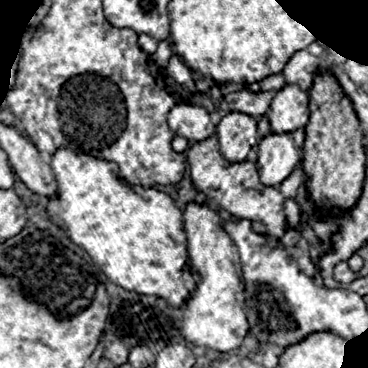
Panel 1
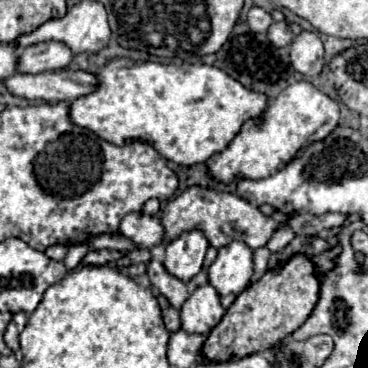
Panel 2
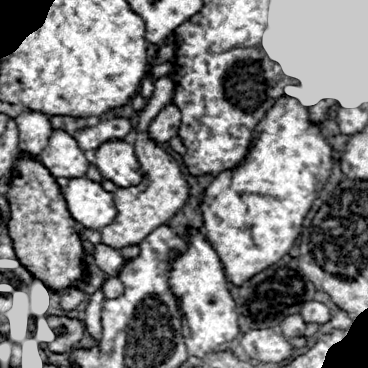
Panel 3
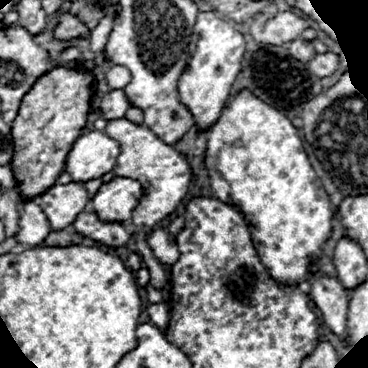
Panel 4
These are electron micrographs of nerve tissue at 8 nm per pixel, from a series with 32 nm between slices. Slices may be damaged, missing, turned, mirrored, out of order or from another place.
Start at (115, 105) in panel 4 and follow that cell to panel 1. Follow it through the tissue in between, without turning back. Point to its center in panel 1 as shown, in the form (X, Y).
(293, 213)

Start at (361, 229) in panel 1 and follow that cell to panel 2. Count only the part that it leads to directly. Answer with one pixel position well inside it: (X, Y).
(350, 309)

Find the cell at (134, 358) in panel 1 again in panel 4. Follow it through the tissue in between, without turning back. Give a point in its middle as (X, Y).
(300, 50)

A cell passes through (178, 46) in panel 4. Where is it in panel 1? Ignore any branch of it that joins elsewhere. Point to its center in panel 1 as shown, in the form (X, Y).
(284, 304)

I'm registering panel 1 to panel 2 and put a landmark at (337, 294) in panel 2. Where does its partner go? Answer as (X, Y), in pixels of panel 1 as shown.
(367, 221)

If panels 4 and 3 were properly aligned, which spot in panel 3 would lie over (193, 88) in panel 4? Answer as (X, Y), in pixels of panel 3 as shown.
(188, 281)

